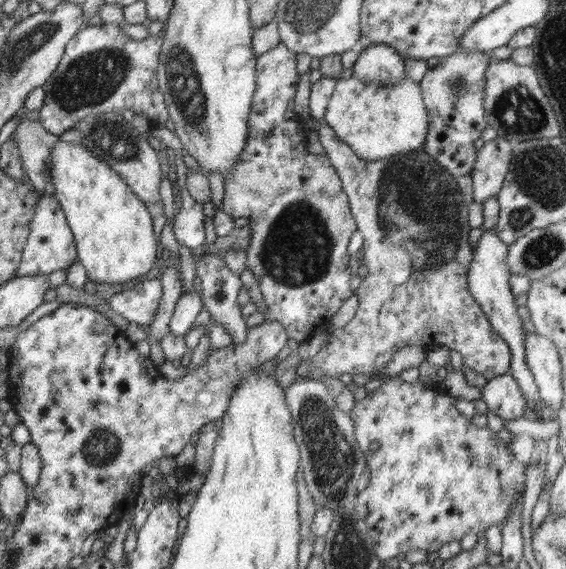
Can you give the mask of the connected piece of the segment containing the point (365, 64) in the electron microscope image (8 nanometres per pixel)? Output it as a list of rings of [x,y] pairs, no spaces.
[[[375,43],[358,54],[352,69],[365,84],[395,85],[405,75],[405,59],[390,44]]]

